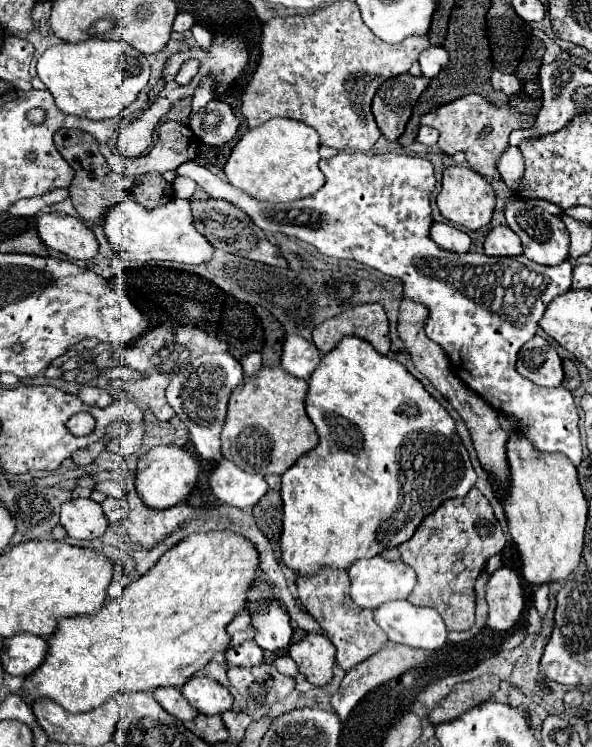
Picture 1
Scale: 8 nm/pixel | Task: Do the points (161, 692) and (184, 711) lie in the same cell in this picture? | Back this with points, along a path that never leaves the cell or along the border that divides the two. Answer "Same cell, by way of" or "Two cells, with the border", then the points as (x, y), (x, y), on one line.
Same cell, by way of (178, 709)

